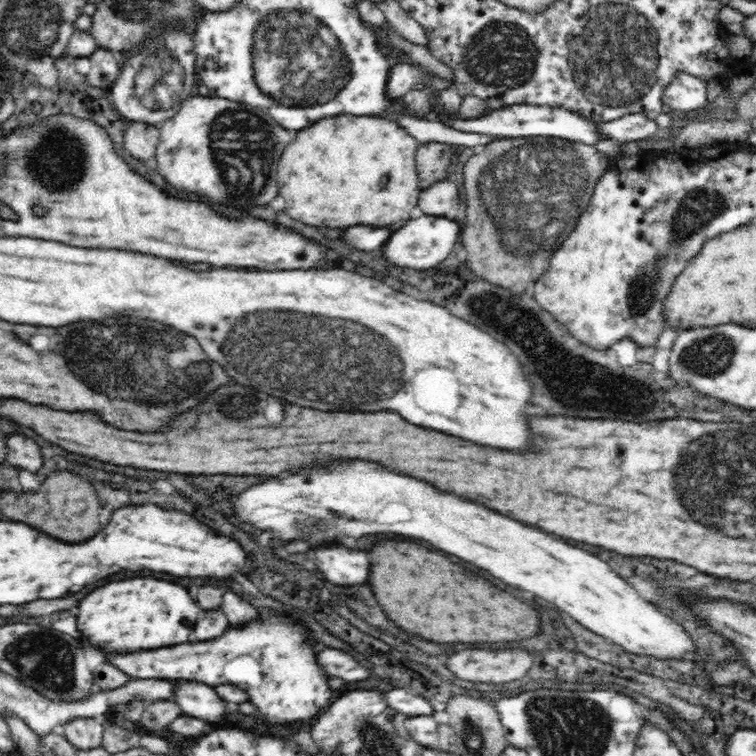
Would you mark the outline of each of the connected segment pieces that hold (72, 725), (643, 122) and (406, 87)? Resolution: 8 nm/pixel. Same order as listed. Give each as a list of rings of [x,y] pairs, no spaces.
[[[77,718],[67,722],[64,727],[64,736],[79,750],[98,748],[102,744],[104,727],[102,719]]]
[[[642,113],[627,114],[608,122],[598,121],[595,125],[603,136],[621,143],[648,139],[659,129],[654,120],[650,120]]]
[[[410,62],[393,63],[386,81],[387,98],[401,99],[415,84],[426,82],[426,71]]]

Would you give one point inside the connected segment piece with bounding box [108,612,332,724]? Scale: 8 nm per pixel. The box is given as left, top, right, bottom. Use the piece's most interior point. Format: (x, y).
(271, 659)

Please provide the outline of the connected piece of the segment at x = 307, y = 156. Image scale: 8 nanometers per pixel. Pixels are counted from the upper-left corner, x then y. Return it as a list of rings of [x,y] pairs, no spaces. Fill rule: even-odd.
[[[342,115],[320,120],[298,132],[296,140],[284,150],[278,166],[280,196],[286,200],[286,214],[310,224],[328,228],[346,228],[350,224],[368,224],[376,228],[400,228],[418,206],[418,174],[414,166],[416,152],[423,152],[417,140],[400,124],[382,116]]]

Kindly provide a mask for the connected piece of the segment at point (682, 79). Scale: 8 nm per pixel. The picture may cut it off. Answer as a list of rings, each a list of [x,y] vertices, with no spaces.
[[[678,72],[662,92],[662,104],[666,110],[690,112],[707,106],[707,84],[696,76]]]

